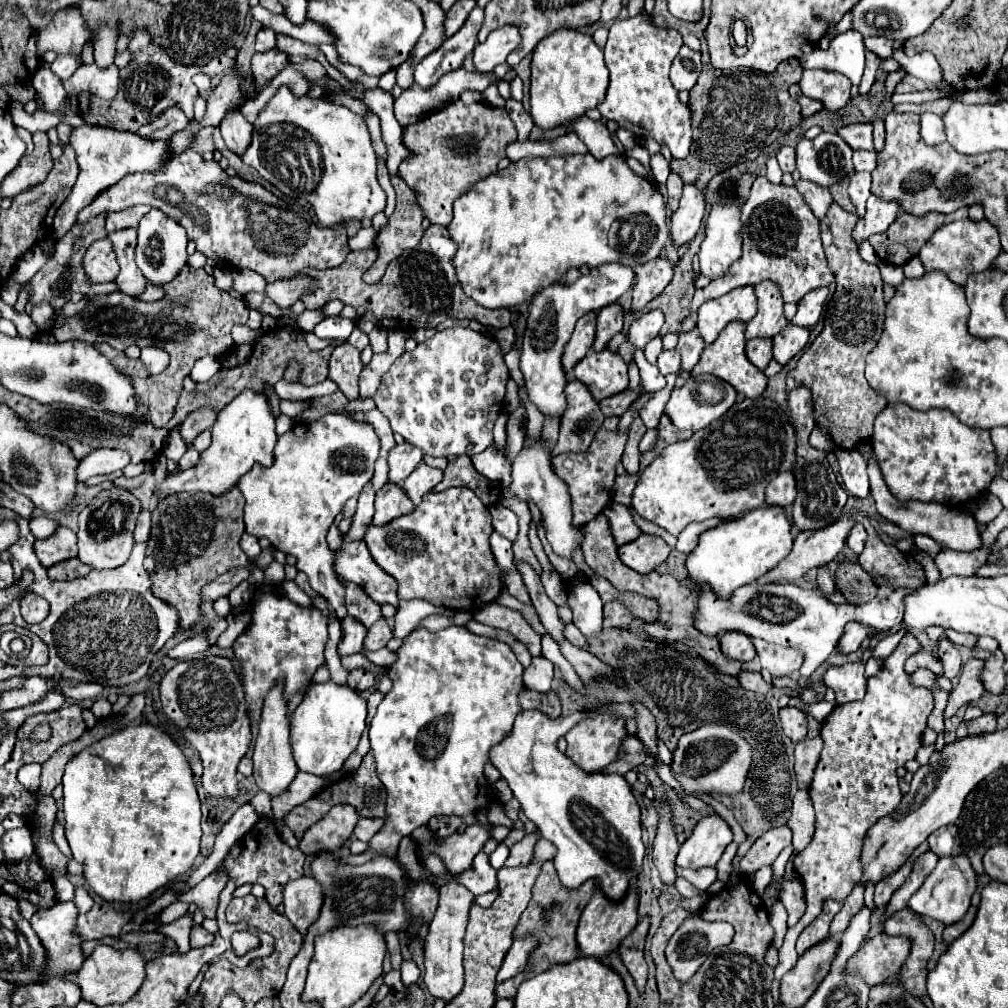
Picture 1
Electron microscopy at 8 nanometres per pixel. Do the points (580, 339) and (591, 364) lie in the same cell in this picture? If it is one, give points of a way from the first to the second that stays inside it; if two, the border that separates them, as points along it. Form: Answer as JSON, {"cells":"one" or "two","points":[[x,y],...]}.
{"cells":"two","points":[[571,376],[571,373],[575,369],[575,366],[583,358],[585,358],[585,356],[590,351],[592,351]]}

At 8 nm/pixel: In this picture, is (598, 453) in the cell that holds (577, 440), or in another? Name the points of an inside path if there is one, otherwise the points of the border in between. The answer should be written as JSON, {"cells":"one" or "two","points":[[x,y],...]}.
{"cells":"two","points":[[553,457],[564,453],[578,454],[587,452],[587,450],[590,448],[591,442],[593,441],[593,438],[596,436],[596,433],[602,427]]}

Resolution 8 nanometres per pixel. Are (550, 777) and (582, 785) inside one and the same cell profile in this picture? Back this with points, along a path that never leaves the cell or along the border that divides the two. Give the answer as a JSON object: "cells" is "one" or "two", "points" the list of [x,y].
{"cells":"one","points":[[560,771]]}

